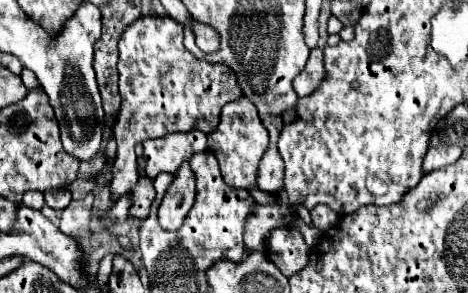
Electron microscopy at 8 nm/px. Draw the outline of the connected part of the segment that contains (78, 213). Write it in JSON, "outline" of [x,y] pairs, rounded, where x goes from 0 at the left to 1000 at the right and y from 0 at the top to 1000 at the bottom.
{"outline":[[[184,669],[175,683],[154,683],[137,717],[132,717],[132,758],[128,785],[145,805],[184,805],[197,799],[188,785],[197,758],[197,669]]]}

